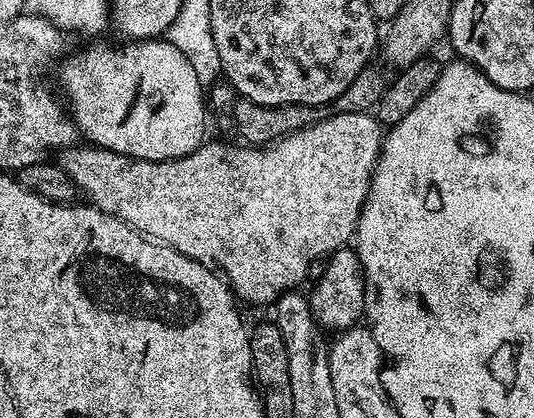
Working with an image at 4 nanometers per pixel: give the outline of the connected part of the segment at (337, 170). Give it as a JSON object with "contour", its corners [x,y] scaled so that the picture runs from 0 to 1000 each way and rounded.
{"contour":[[[618,268],[607,285],[594,289],[582,304],[541,318],[536,328],[526,328],[519,337],[509,337],[504,347],[487,352],[468,352],[459,342],[419,347],[414,337],[391,333],[378,342],[371,356],[358,361],[358,371],[348,376],[330,376],[318,385],[277,385],[275,380],[240,376],[206,356],[193,356],[172,342],[159,342],[159,349],[154,344],[150,352],[131,352],[120,359],[112,368],[110,392],[114,402],[125,409],[129,426],[142,438],[146,455],[157,469],[161,462],[169,471],[161,474],[180,498],[191,500],[193,507],[204,510],[210,519],[221,519],[225,529],[234,529],[247,548],[272,560],[273,567],[298,577],[305,586],[318,586],[328,600],[365,620],[376,634],[386,634],[390,644],[412,648],[419,670],[433,677],[438,703],[453,722],[459,718],[468,720],[474,730],[509,732],[532,701],[564,687],[564,679],[571,672],[571,660],[579,653],[579,641],[586,634],[586,624],[597,622],[596,627],[599,627],[610,610],[629,605],[633,596],[652,589],[663,574],[676,498],[691,464],[691,443],[699,433],[699,402],[706,397],[706,376],[713,368],[715,335],[715,292],[697,268]]]}

